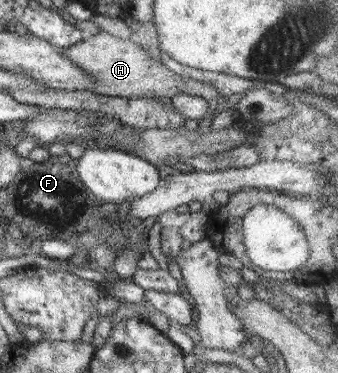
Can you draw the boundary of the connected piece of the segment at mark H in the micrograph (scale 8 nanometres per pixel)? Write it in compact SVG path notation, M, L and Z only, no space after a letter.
M103 30L91 39L81 41L64 49L63 54L75 65L80 66L94 80L92 92L117 98L163 98L177 94L190 94L204 98L209 104L208 114L217 106L220 94L209 84L171 72L159 60L150 59L140 44L132 39L123 40Z

